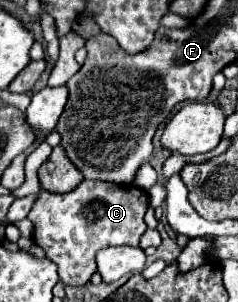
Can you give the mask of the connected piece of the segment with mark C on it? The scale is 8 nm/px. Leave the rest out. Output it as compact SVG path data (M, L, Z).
M84 179L76 189L70 193L54 195L48 191L40 191L38 201L28 213L28 219L34 223L32 241L44 249L46 257L58 265L58 277L64 285L86 285L94 273L94 255L96 251L110 247L110 245L130 245L138 247L142 233L146 231L144 213L148 209L148 193L128 185L120 187L116 183L104 183L104 181L88 181Z

